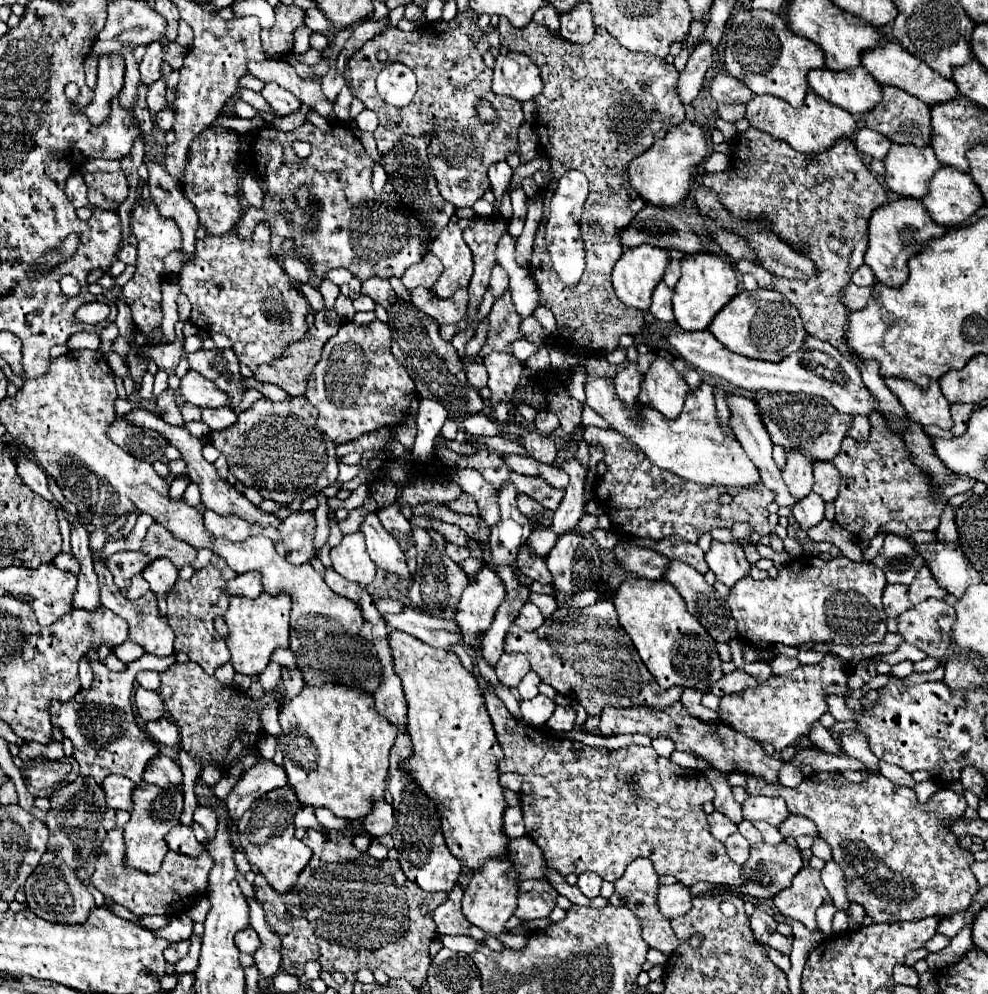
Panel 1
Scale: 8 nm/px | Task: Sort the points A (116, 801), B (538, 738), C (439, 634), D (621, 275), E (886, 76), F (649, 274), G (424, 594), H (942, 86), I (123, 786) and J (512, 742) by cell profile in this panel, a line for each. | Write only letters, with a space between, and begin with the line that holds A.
A I
B J
C
D F
E H
G

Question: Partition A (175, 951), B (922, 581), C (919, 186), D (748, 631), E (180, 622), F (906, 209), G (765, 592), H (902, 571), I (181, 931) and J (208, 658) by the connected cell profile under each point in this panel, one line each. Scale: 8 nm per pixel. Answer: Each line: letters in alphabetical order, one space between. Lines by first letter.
A
B
C
D G
E J
F
H
I

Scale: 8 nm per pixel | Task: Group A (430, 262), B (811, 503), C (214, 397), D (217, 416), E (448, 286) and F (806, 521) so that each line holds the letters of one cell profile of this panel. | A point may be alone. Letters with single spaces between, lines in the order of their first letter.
A
B F
C
D
E

